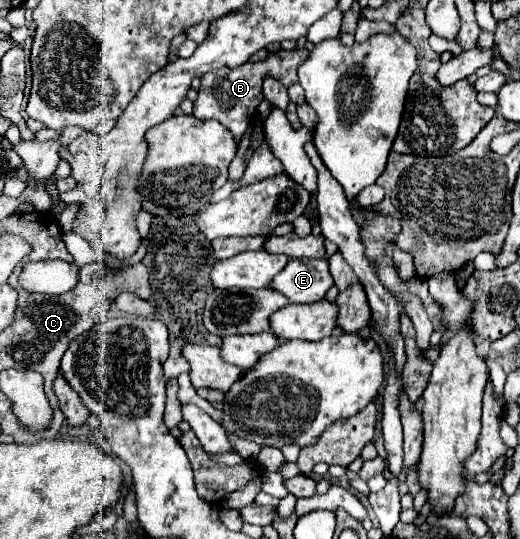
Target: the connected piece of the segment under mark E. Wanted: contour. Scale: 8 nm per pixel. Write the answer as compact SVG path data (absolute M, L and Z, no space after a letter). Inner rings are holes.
M294 258L286 268L274 276L270 288L286 296L294 304L308 304L324 298L326 290L334 284L328 260L324 258Z

